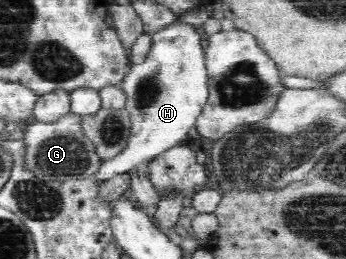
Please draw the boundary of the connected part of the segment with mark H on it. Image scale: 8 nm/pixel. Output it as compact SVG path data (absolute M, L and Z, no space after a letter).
M178 19L160 27L151 38L152 45L146 61L130 64L129 72L120 83L126 94L125 108L130 112L132 122L128 145L122 153L102 161L98 173L94 173L94 180L98 183L143 166L170 147L185 142L206 105L209 96L208 72L205 50L200 45L196 27Z

